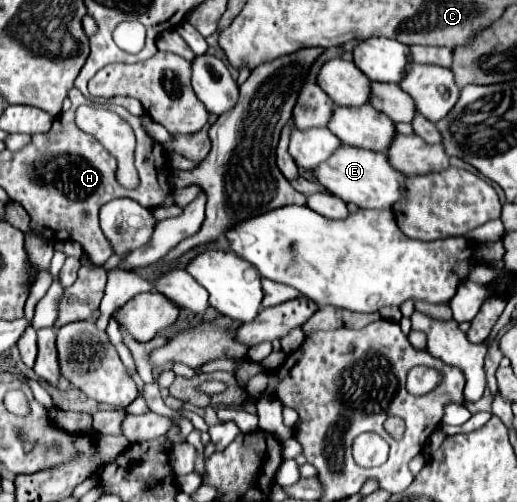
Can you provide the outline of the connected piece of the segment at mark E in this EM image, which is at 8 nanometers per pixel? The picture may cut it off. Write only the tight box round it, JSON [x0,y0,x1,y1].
[312,144,406,210]

